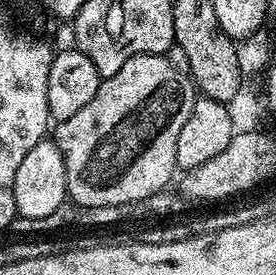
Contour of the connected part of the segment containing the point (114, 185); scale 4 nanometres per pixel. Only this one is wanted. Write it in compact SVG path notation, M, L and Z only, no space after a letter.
M166 55L162 56L134 56L117 70L117 74L100 79L97 94L73 118L65 118L58 121L53 128L53 139L61 150L65 162L65 178L67 179L67 194L72 204L78 204L81 208L92 208L93 206L117 206L118 204L132 204L138 200L149 198L153 194L164 191L171 180L171 175L177 172L175 159L177 158L177 134L181 134L181 126L189 118L197 99L197 89L184 73L175 69L167 60Z

